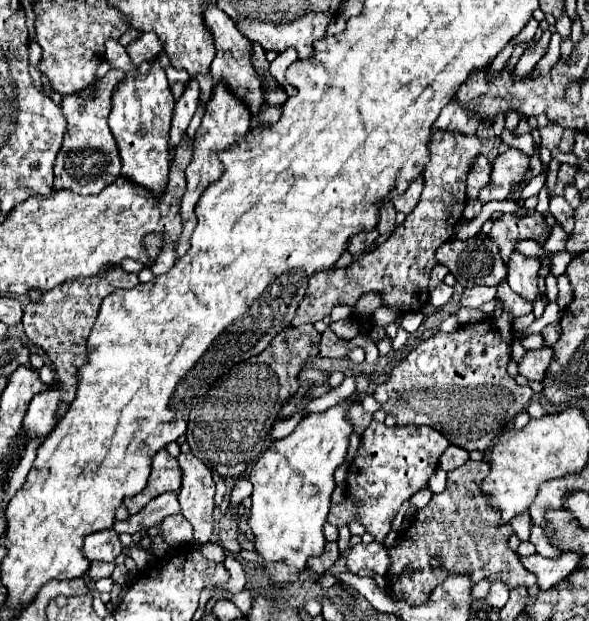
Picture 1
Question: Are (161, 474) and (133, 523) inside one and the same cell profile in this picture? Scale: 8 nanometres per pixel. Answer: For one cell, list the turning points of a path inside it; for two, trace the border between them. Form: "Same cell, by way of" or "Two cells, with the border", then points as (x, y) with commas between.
Two cells, with the border (130, 515), (141, 513), (142, 509), (145, 509), (145, 506), (151, 500), (154, 500), (154, 497), (158, 497), (158, 495), (165, 492), (176, 491)

